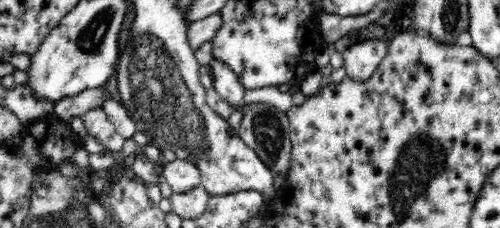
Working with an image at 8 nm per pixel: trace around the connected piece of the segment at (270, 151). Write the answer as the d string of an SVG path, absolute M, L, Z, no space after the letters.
M263 101L250 103L247 105L236 130L243 143L254 149L266 167L269 167L274 173L287 173L290 169L292 155L287 112L280 111Z

